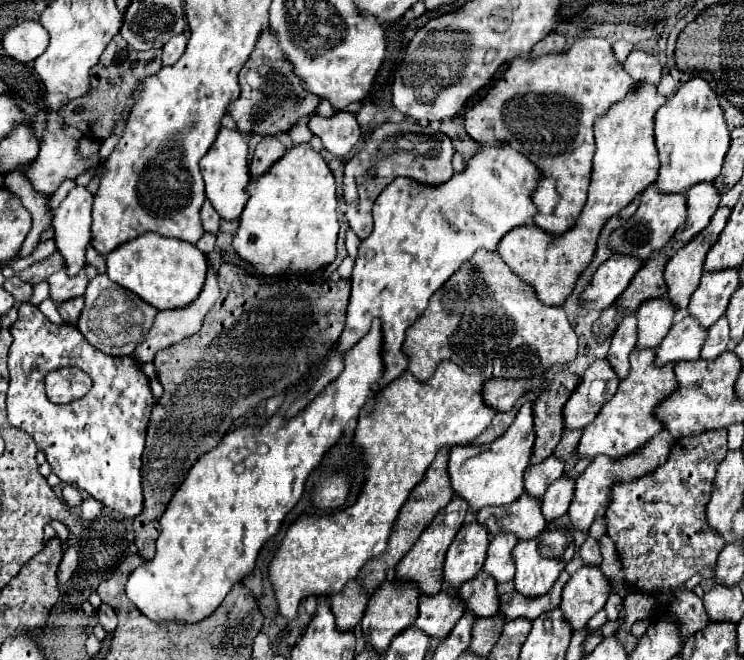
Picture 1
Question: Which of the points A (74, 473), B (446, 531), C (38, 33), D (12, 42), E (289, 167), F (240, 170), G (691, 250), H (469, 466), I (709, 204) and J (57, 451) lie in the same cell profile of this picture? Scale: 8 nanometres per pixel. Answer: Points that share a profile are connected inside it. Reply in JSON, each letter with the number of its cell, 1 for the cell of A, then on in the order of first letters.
{"A":1,"B":2,"C":3,"D":3,"E":4,"F":5,"G":6,"H":7,"I":8,"J":1}

